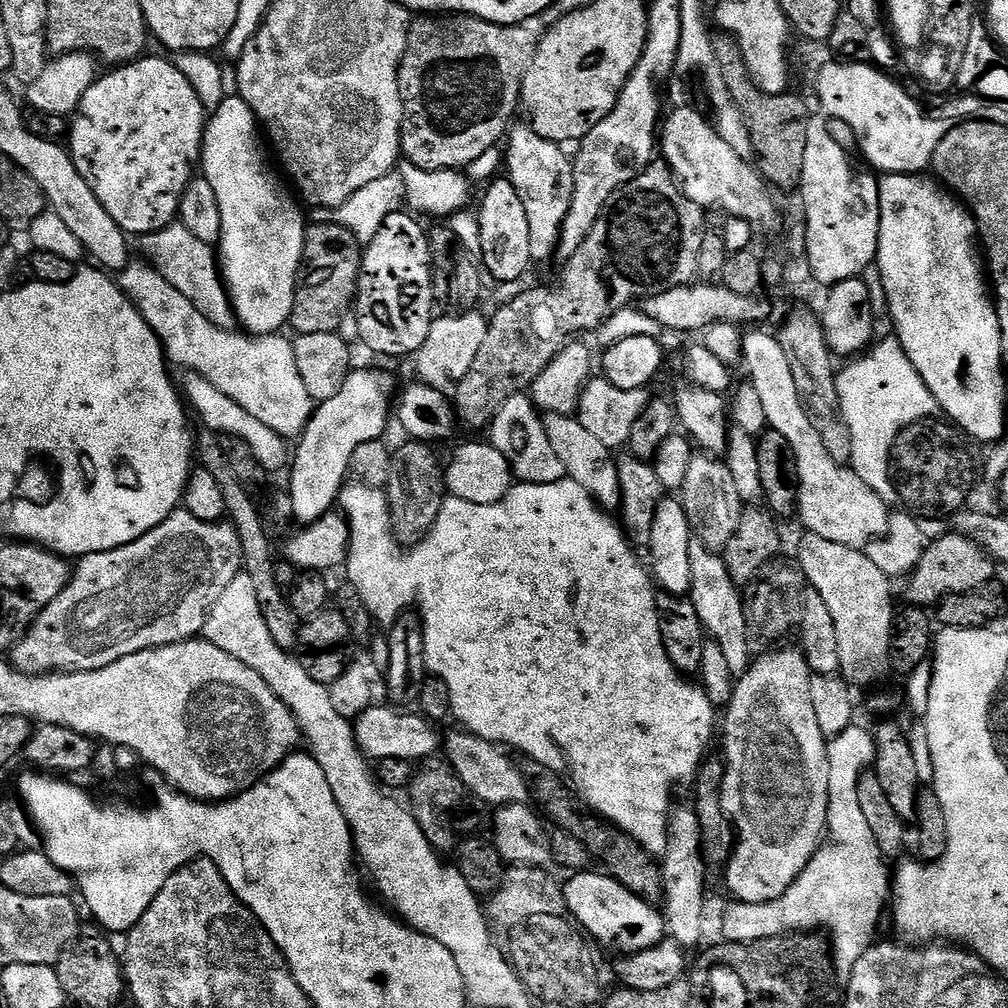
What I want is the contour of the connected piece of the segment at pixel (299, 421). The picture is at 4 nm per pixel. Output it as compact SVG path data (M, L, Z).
M133 259L119 269L118 276L119 291L132 301L152 327L167 359L175 367L182 366L184 370L207 378L222 394L238 402L246 414L258 418L258 422L270 426L270 430L280 436L299 437L310 422L314 402L298 374L298 362L294 362L289 337L284 337L284 334L254 336L239 331L227 332L214 326L214 322L203 316L186 294L174 290L174 286L170 286L170 282L166 282L166 278L162 278L162 274L143 259Z

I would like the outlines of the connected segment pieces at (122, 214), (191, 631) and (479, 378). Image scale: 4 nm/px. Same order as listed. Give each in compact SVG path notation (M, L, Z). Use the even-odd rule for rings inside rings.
M148 54L123 66L113 67L105 76L103 73L95 80L90 86L90 90L86 90L86 94L80 99L80 107L70 124L70 141L72 140L70 155L72 161L76 163L78 174L82 174L82 178L86 178L90 190L94 190L98 202L102 202L106 214L110 214L110 218L114 218L114 222L118 222L118 226L126 234L139 238L147 236L149 232L162 230L177 219L180 211L180 196L186 190L189 180L193 179L198 168L198 161L202 156L205 125L206 109L203 102L199 100L198 94L195 93L194 86L186 80L186 75L179 72L171 59L159 60L158 57Z
M183 510L171 512L154 530L142 534L142 538L138 538L126 546L118 546L114 550L95 552L83 557L75 565L72 581L68 583L66 590L62 590L62 594L58 594L58 598L54 598L54 602L50 602L50 606L46 606L46 610L42 610L42 614L38 614L38 618L28 627L28 632L16 643L15 648L11 649L10 663L19 672L25 672L31 676L42 676L50 672L89 672L90 670L102 670L102 666L110 666L114 662L118 662L118 658L138 654L142 650L170 646L183 640L199 637L204 631L204 623L214 602L218 602L218 598L222 598L222 590L226 590L226 586L230 586L230 582L234 582L234 578L242 570L243 562L240 533L231 523L211 524L202 522L198 518L194 518L194 514Z
M653 162L649 164L648 169L638 174L638 178L634 178L630 182L626 182L626 186L622 186L618 190L614 190L614 194L610 194L610 202L606 202L606 206L602 210L602 214L598 218L598 222L594 222L594 226L590 230L590 234L586 234L586 242L582 242L582 246L578 246L578 250L574 250L572 256L567 257L564 273L560 276L560 285L557 288L528 288L525 292L517 294L513 300L508 300L496 313L491 314L488 320L488 329L486 330L486 338L483 339L482 346L478 346L478 355L474 357L474 363L470 365L470 370L466 370L466 378L462 378L459 384L455 385L454 407L456 415L461 421L464 420L472 428L487 429L491 425L492 420L499 414L500 408L508 398L512 398L520 393L527 393L534 381L538 378L538 374L542 374L542 370L546 370L546 366L550 366L550 362L554 362L557 354L577 339L579 332L595 333L599 330L612 315L618 314L619 311L626 307L635 305L635 300L660 296L668 291L669 288L680 288L683 284L693 283L697 279L698 272L698 254L701 249L702 240L706 231L704 224L705 209L699 208L694 202L686 196L680 185L676 182L676 177L672 175L672 169L663 162Z

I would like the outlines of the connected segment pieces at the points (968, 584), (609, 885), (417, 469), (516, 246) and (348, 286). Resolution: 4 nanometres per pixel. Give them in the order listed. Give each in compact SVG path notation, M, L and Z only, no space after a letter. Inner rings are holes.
M951 534L940 536L924 549L918 566L907 577L909 605L925 610L931 609L948 596L974 590L983 584L993 583L992 576L998 571L991 556L968 536Z
M607 874L592 875L573 875L572 885L564 888L564 897L568 900L574 918L578 918L578 922L597 944L609 949L617 948L620 952L638 954L665 939L664 917L659 907L647 904Z
M404 442L400 449L392 452L390 478L386 489L388 497L389 525L392 535L401 547L409 548L420 544L440 513L442 497L446 492L444 482L445 465L440 464L436 452L428 442Z
M509 179L496 180L485 190L478 217L481 236L478 256L482 261L483 271L488 271L494 279L501 280L504 284L512 284L515 280L522 279L527 274L528 267L533 267L534 264L530 254L530 225L526 220L522 200Z
M309 223L305 230L304 257L302 265L302 275L296 282L296 293L294 294L293 314L290 321L290 328L293 328L293 333L296 334L326 334L327 332L337 331L341 326L340 323L344 320L344 315L349 315L350 309L353 307L356 299L356 285L360 282L360 262L362 259L362 245L356 240L353 233L344 226L336 224L316 225Z

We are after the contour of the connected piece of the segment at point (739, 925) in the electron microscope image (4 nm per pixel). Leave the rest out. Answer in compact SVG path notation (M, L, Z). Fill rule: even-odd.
M851 726L831 737L828 757L830 802L827 835L836 844L821 844L806 870L798 874L786 894L761 904L729 903L724 912L723 939L730 943L750 944L792 932L823 930L830 937L835 975L846 978L854 966L858 966L858 958L877 943L876 931L880 928L892 884L888 881L885 856L862 814L860 779L864 771L867 768L869 771L876 763L876 747L869 729Z

